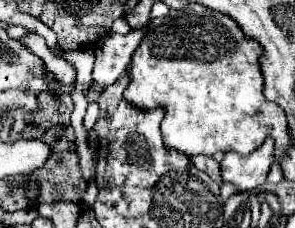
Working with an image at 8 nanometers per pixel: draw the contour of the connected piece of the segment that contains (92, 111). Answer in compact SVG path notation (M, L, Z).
M89 105L87 107L87 113L85 113L85 117L83 117L83 127L85 127L85 131L87 131L87 143L89 143L89 133L91 133L91 129L93 129L93 125L95 125L95 121L97 121L97 115L99 115L99 105Z

